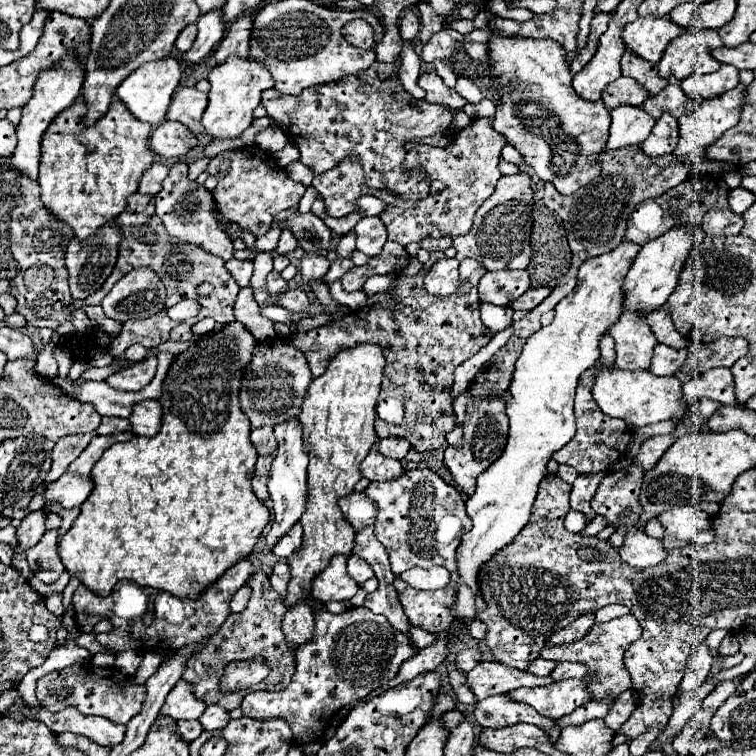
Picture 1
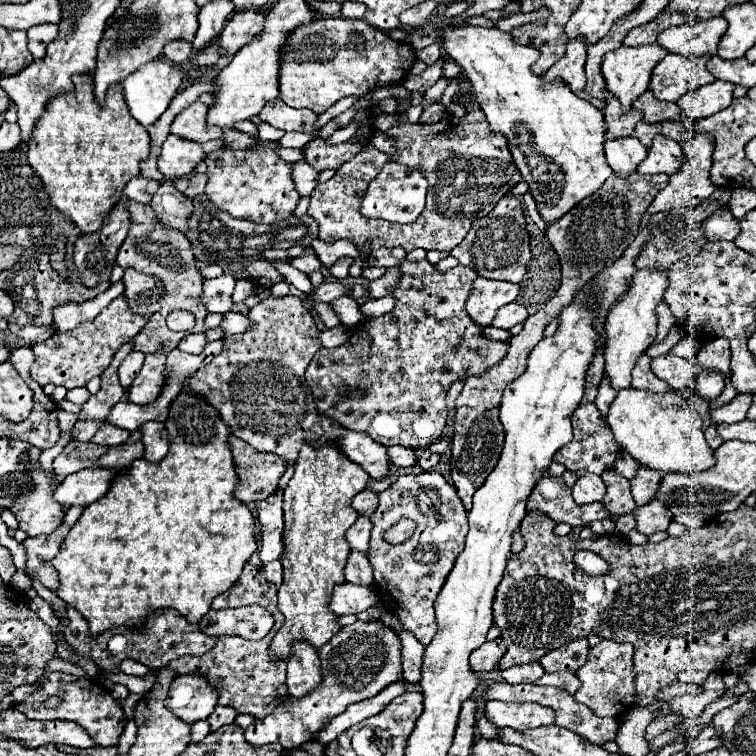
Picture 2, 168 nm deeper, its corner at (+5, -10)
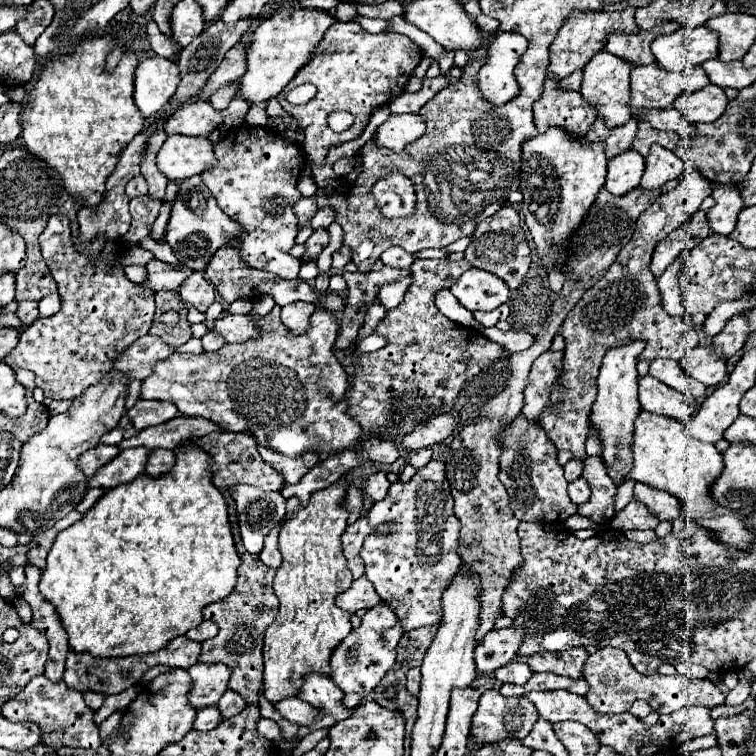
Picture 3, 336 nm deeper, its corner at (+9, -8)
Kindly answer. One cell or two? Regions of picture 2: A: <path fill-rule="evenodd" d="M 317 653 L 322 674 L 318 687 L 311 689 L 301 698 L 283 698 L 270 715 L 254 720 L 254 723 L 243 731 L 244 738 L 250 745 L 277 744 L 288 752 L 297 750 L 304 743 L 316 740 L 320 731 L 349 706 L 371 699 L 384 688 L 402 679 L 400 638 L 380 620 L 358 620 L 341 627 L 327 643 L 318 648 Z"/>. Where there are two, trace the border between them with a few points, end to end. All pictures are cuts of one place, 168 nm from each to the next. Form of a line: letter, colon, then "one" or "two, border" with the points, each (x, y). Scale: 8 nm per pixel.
A: one

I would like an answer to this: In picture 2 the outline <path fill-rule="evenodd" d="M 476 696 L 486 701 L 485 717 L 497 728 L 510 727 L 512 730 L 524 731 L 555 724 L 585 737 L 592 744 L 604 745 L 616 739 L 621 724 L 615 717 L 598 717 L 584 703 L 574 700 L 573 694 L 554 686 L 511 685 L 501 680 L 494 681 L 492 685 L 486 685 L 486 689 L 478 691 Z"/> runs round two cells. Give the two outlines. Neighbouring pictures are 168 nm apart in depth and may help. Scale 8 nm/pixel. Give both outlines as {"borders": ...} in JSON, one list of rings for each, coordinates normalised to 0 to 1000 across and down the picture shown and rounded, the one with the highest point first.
{"borders":[[[[663,899],[653,901],[651,906],[643,906],[643,911],[632,914],[630,921],[631,923],[635,922],[638,927],[643,929],[702,929],[728,935],[728,938],[735,940],[735,960],[742,962],[745,964],[753,964],[763,972],[774,975],[775,979],[780,980],[780,983],[788,985],[799,985],[799,983],[803,983],[804,980],[813,979],[821,958],[819,955],[819,951],[813,948],[791,948],[791,946],[783,943],[783,939],[780,939],[778,934],[772,933],[772,930],[767,930],[766,927],[759,926],[758,918],[754,918],[754,915],[733,907],[714,907],[710,905],[676,906]]],[[[665,927],[643,929],[640,944],[657,963],[675,962],[683,967],[731,959],[737,947],[735,940],[720,933]]]]}

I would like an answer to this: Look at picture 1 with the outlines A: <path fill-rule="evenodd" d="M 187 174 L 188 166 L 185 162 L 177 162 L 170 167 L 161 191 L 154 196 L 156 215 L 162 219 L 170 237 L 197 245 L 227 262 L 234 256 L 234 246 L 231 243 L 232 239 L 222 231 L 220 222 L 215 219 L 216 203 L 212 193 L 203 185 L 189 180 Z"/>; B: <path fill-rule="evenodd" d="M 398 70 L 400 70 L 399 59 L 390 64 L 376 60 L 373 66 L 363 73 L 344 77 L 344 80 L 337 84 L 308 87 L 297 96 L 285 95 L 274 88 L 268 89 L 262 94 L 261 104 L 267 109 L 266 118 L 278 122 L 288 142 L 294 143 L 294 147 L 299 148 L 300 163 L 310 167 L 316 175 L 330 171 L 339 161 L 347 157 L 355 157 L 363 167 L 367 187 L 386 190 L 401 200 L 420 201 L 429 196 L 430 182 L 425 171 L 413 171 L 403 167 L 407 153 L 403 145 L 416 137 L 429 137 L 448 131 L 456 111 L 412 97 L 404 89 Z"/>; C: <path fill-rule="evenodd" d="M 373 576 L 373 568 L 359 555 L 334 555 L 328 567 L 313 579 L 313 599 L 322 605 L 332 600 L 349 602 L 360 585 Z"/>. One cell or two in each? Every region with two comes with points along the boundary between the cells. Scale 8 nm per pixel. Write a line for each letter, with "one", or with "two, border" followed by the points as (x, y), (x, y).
A: one
B: one
C: two, border (348, 556), (346, 571), (359, 585)

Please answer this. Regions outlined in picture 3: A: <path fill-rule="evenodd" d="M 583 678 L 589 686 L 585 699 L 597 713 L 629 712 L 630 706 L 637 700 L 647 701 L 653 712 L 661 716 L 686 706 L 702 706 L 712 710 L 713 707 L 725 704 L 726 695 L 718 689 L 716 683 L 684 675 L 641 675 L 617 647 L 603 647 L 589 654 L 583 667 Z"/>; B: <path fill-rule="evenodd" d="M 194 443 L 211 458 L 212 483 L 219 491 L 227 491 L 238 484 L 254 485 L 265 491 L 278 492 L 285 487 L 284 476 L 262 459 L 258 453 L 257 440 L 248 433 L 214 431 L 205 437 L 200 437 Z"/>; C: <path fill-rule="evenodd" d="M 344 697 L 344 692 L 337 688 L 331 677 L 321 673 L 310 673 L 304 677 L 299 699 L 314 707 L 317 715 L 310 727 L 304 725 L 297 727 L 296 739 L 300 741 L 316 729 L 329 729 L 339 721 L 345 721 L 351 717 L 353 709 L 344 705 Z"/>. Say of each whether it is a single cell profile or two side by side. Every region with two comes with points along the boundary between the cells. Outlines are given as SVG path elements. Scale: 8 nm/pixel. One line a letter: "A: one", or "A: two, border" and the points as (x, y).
A: one
B: one
C: one

